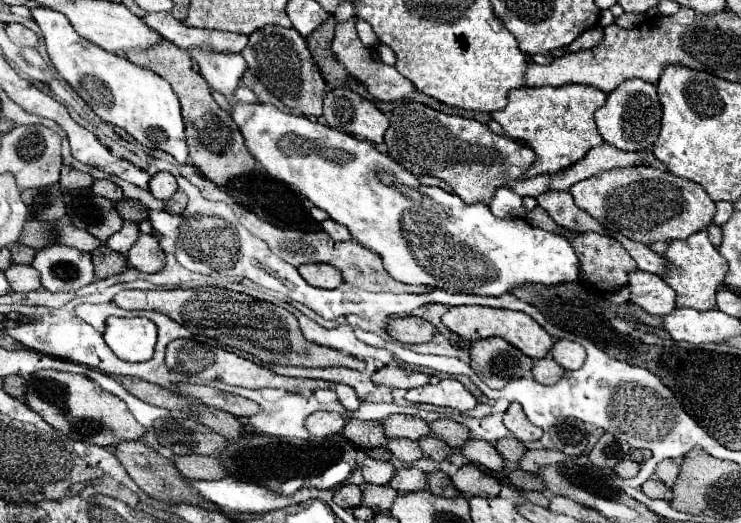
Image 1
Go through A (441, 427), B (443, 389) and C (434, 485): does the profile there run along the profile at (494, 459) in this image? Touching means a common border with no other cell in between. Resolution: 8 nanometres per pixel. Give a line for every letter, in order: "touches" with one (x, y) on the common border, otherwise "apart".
A: touches (463, 443)
B: apart
C: apart

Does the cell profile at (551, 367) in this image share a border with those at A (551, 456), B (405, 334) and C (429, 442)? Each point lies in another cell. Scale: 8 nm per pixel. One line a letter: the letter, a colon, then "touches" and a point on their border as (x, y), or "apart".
A: apart
B: apart
C: apart

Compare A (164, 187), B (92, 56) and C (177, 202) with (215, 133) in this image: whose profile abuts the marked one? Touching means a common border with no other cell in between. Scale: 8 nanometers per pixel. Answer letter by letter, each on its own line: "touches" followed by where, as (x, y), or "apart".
A: apart
B: touches (169, 85)
C: apart

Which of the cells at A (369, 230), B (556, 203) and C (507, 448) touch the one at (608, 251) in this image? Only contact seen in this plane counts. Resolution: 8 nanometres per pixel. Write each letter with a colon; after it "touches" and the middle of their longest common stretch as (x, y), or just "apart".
A: touches (578, 258)
B: touches (595, 233)
C: apart

